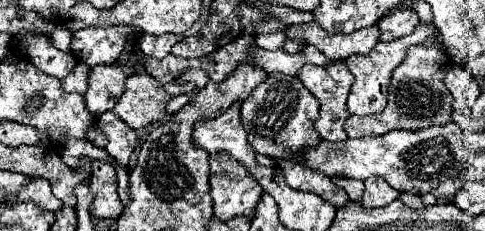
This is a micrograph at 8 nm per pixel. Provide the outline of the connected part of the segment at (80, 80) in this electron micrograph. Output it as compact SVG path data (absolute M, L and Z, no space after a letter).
M80 61L76 63L76 67L62 79L62 89L66 93L72 93L72 91L78 91L78 93L86 93L88 89L88 73L90 69L86 69L86 65L82 65Z

